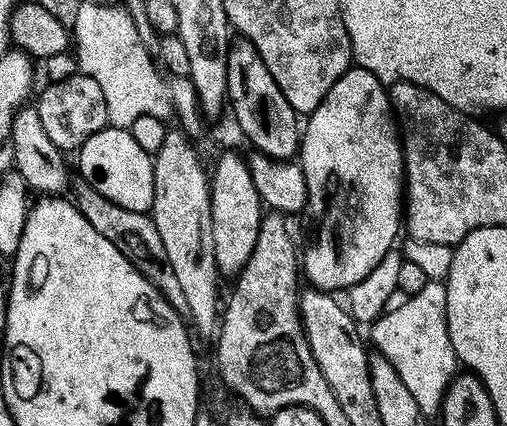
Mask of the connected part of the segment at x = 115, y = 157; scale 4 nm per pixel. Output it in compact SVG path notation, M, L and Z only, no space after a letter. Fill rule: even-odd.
M105 129L94 133L78 148L80 155L79 178L84 179L102 197L114 205L131 211L147 212L154 197L154 173L157 168L152 164L153 156L138 145L128 129Z

